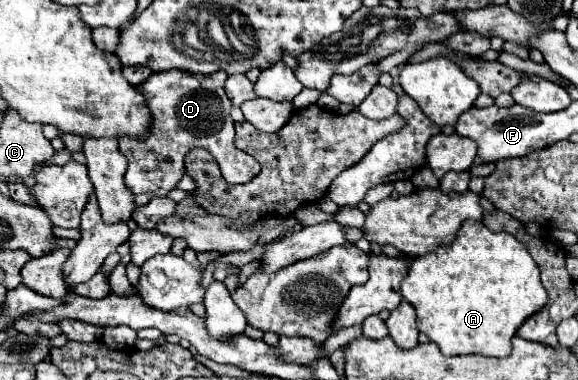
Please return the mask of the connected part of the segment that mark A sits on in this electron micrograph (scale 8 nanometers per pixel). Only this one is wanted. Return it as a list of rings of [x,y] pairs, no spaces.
[[[465,221],[453,243],[439,245],[429,255],[415,257],[401,281],[401,295],[415,307],[419,331],[437,343],[445,355],[479,353],[485,357],[507,357],[511,353],[511,339],[521,323],[547,303],[539,267],[521,241],[509,233],[493,233],[479,221]]]

